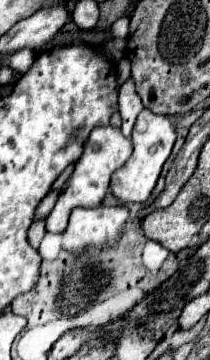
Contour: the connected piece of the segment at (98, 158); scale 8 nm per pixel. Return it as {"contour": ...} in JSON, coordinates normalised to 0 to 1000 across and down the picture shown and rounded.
{"contour":[[[538,350],[452,356],[433,367],[433,378],[414,383],[405,411],[395,411],[395,428],[357,450],[348,483],[319,500],[310,522],[290,528],[290,539],[281,539],[281,550],[262,561],[262,578],[243,583],[243,594],[214,611],[224,644],[300,644],[319,633],[319,606],[329,606],[329,594],[338,594],[348,578],[367,578],[367,572],[433,578],[433,572],[481,567],[481,556],[490,556],[490,544],[500,544],[500,533],[519,522],[529,483],[605,450],[605,439],[624,433],[624,422],[633,422],[633,400],[624,400],[614,383],[595,383],[576,372],[576,361],[557,361]]]}

